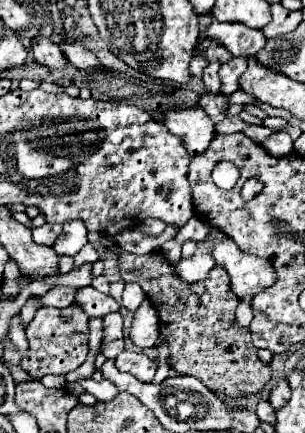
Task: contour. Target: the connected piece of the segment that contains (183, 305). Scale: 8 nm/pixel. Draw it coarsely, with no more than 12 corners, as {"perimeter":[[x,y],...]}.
{"perimeter":[[120,251],[160,317],[172,369],[226,399],[270,367],[238,327],[228,273],[190,285],[160,251]]}

